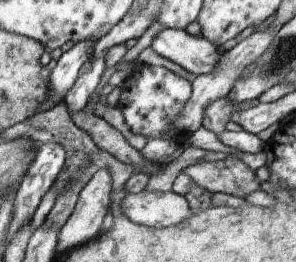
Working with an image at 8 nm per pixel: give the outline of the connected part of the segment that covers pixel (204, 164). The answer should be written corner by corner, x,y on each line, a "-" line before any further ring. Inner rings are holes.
237,156
217,161
203,160
182,172
189,174
201,190
231,194
244,199
260,188
255,179
256,173

